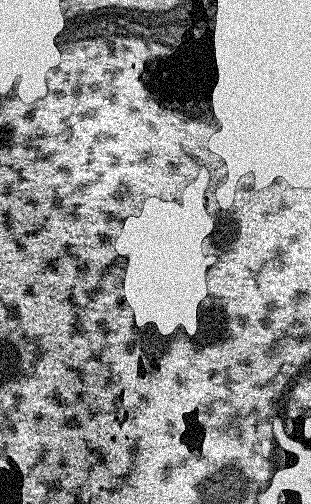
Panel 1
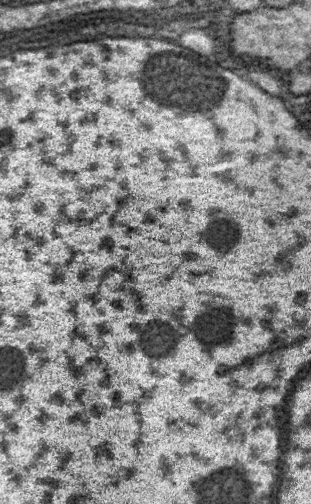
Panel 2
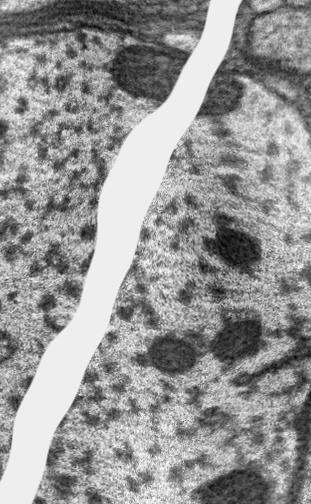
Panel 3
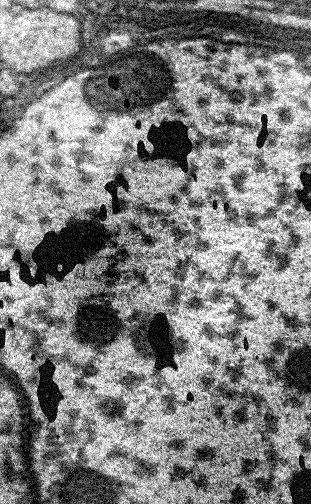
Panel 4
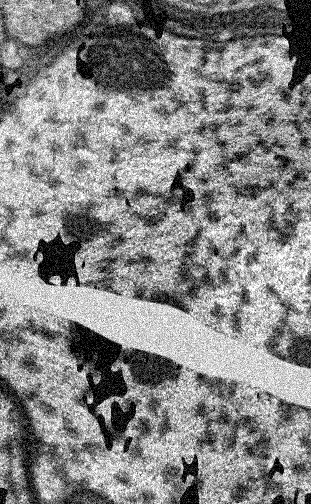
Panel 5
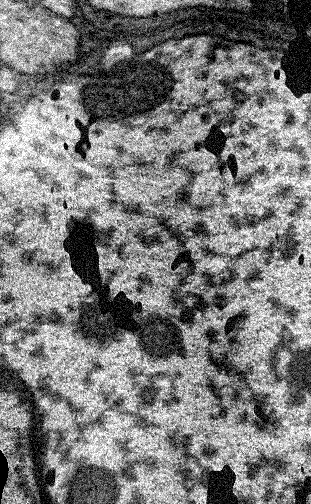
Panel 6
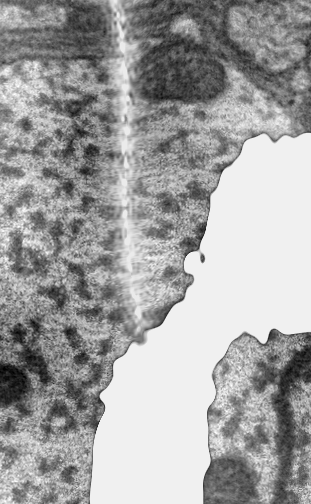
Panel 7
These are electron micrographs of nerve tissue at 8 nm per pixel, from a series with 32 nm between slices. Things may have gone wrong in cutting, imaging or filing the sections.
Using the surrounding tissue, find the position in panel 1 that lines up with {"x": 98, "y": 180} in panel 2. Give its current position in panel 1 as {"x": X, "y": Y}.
{"x": 93, "y": 174}

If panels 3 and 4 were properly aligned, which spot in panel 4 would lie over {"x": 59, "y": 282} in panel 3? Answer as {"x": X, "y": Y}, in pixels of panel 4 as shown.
{"x": 229, "y": 289}

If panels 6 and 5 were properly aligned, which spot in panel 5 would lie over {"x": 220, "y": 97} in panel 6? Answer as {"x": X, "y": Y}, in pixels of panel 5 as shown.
{"x": 215, "y": 91}

